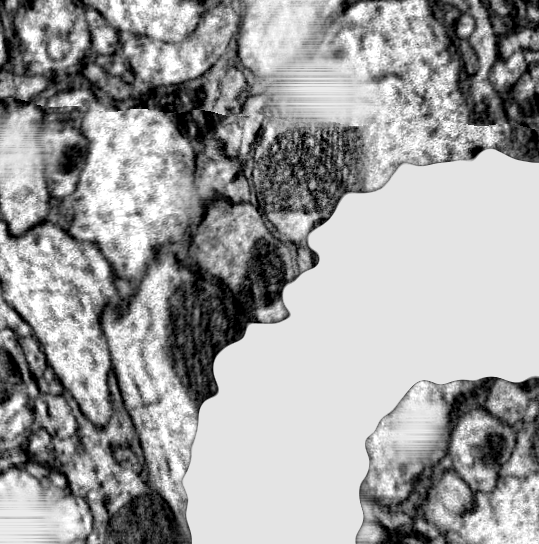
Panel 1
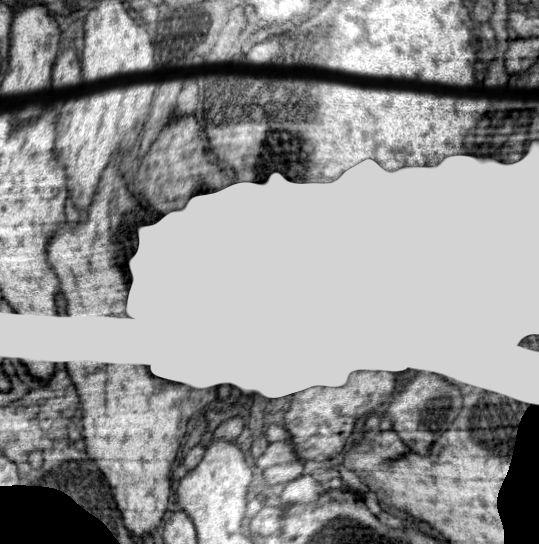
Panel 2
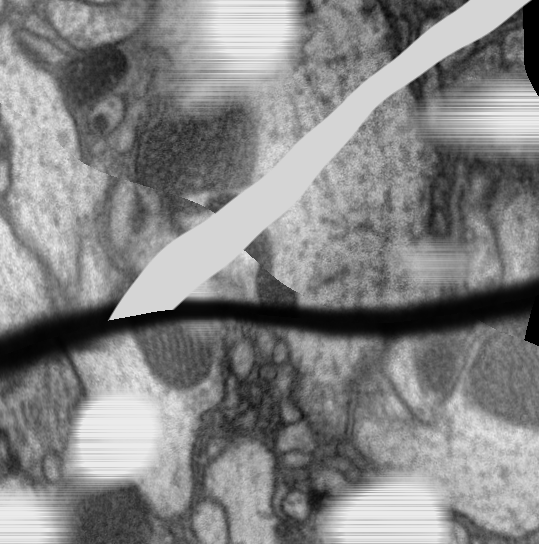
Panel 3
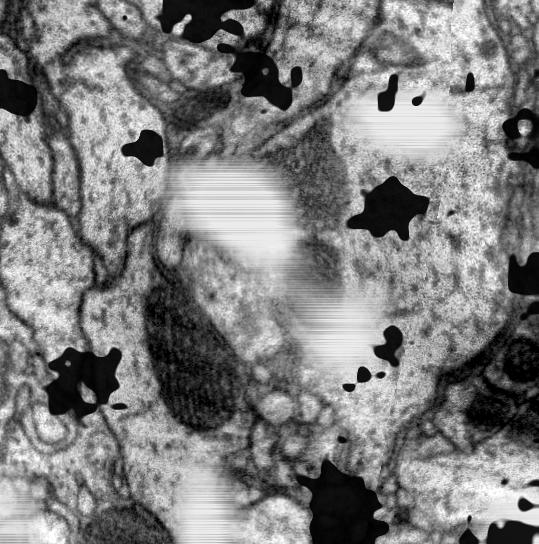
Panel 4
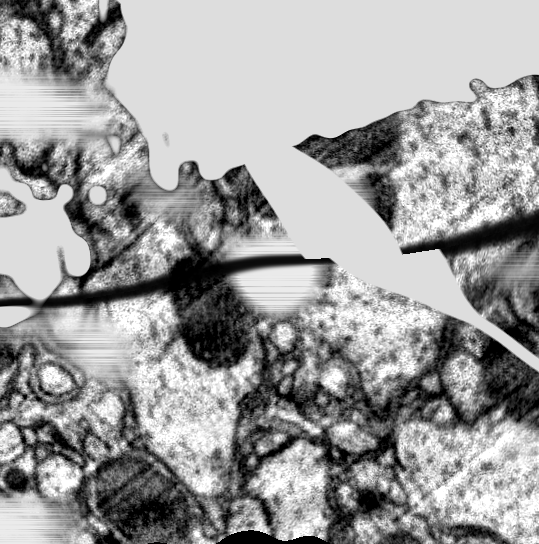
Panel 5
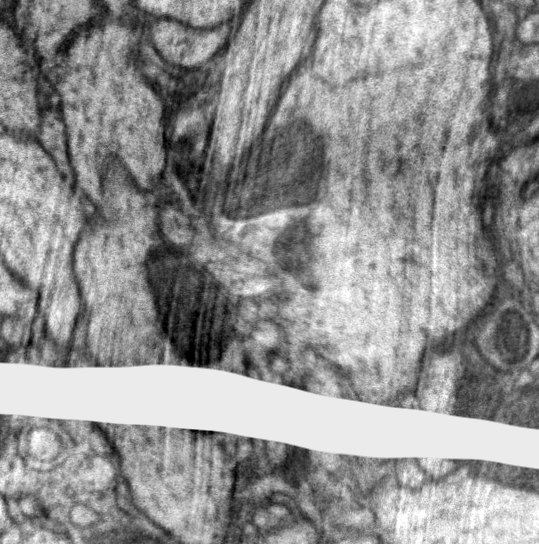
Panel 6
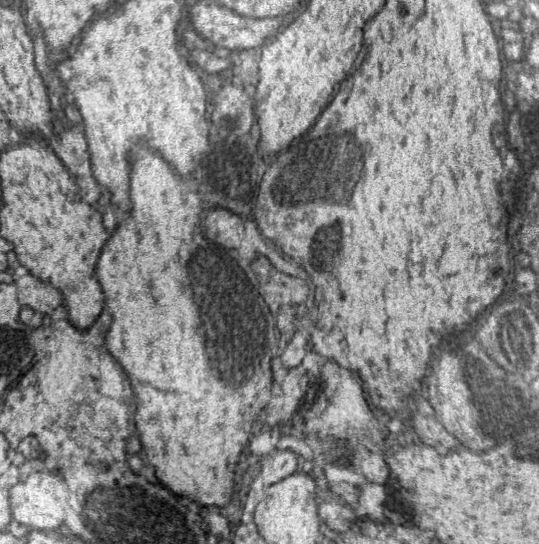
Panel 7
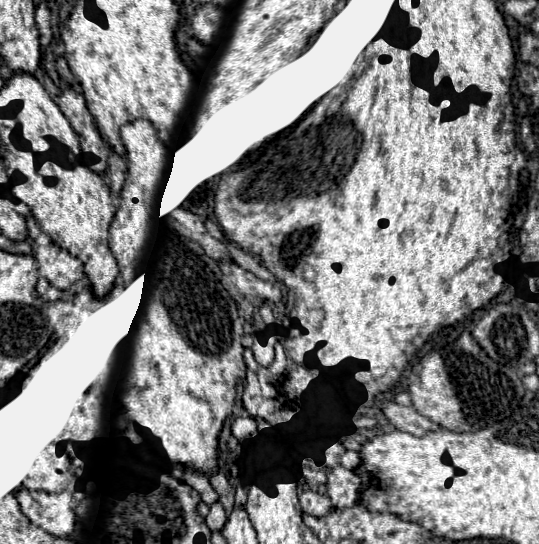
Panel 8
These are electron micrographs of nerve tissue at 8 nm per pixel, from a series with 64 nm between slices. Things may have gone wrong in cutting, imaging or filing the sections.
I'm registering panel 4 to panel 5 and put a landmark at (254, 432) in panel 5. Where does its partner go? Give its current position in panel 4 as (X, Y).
(235, 487)

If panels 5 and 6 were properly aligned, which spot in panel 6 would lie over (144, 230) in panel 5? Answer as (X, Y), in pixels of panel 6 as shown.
(123, 217)

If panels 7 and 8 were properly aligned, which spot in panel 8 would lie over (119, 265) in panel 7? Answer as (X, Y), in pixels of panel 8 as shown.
(131, 242)

